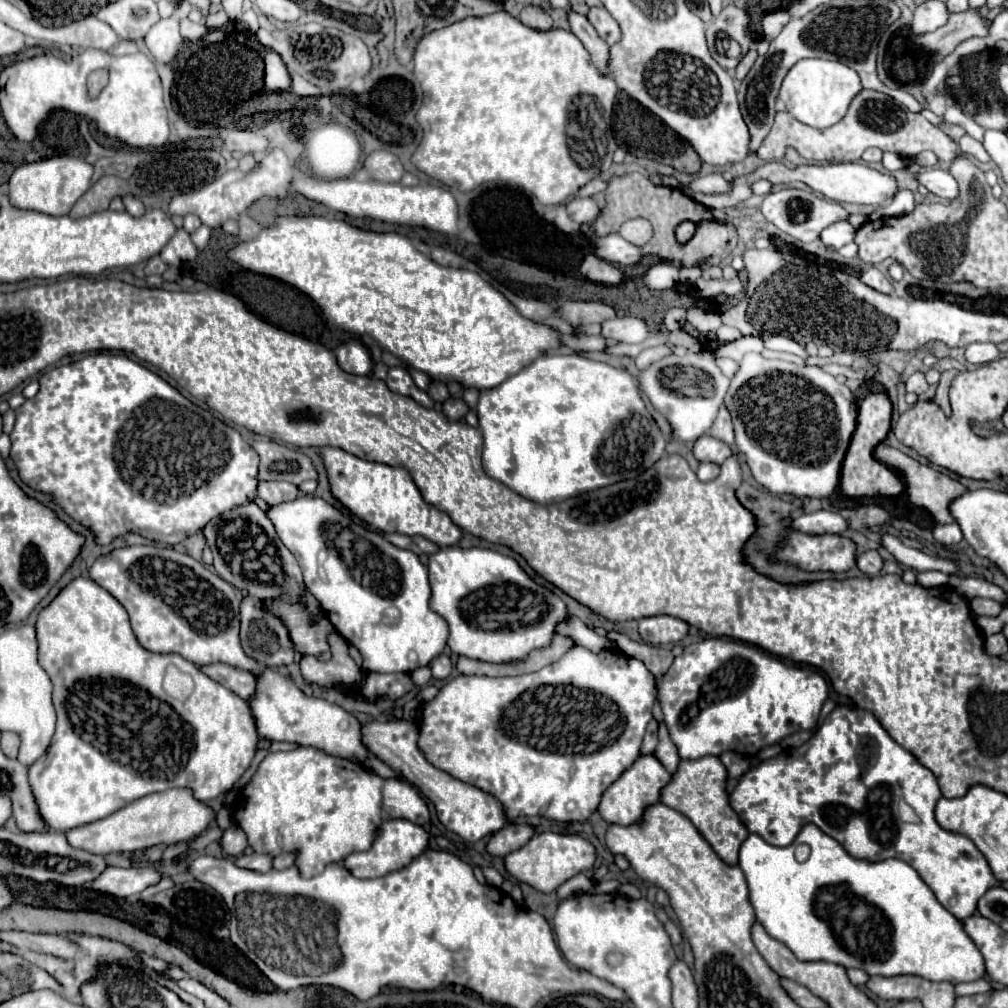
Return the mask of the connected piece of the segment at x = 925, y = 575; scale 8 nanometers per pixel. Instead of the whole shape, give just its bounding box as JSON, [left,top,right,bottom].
[917,571,949,587]

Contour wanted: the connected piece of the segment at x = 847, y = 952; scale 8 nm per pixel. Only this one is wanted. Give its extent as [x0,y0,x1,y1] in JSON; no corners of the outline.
[739,823,985,985]

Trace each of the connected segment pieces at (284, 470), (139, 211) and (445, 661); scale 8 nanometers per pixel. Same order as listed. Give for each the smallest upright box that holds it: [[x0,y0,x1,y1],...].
[[253,441,317,485],[123,195,147,217],[431,653,453,679]]

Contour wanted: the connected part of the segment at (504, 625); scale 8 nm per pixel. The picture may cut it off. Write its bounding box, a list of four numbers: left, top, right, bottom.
[429,547,569,665]

